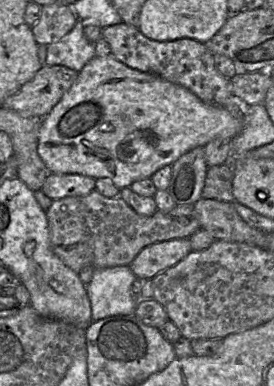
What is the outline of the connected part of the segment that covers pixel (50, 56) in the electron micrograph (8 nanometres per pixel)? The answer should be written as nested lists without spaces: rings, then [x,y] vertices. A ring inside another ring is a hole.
[[[78,20],[70,33],[48,45],[45,65],[61,65],[79,72],[95,56],[96,44],[85,37],[84,21]]]

